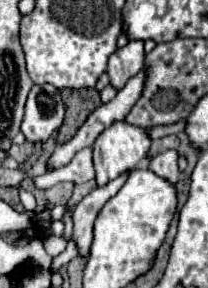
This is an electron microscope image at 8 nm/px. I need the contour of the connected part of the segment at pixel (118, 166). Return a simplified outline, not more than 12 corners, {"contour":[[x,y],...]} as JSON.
{"contour":[[116,121],[94,141],[96,183],[132,171],[150,151],[146,129]]}

